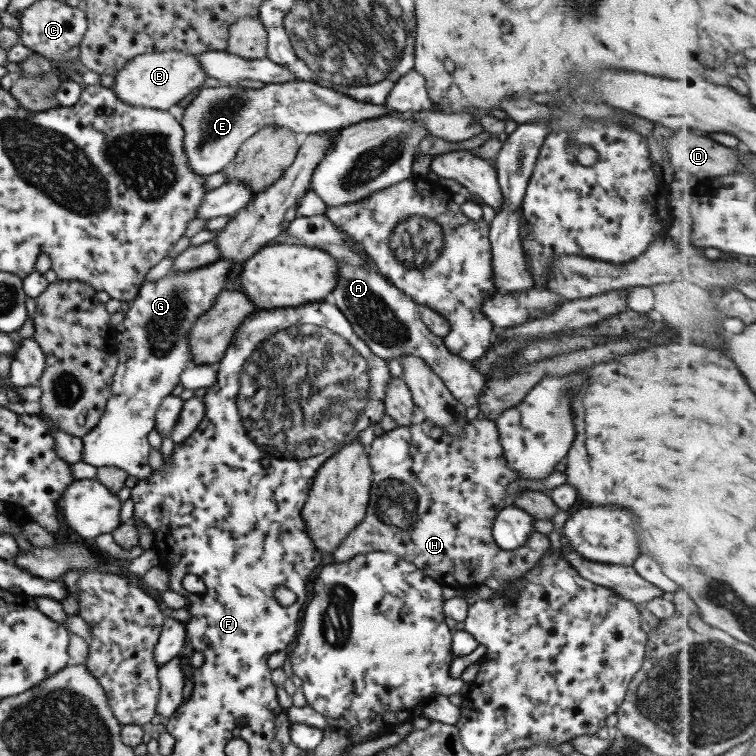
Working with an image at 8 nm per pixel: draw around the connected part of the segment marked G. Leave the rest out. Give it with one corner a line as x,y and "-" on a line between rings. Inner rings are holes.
216,260
207,266
199,266
185,272
169,272
169,274
155,281
143,281
137,290
137,294
129,302
129,309
125,313
124,320
113,326
115,354
117,364
111,383
111,394
105,403
103,413
97,421
97,425
89,429
89,433
80,439
83,442
81,462
91,464
96,469
103,466
115,466
125,470
128,476
136,479
149,477
151,468
147,464
148,450
147,433
154,428
155,411
161,404
161,399
169,395
176,384
179,384
179,374
183,369
193,363
189,354
189,342
187,333
189,327
195,324
196,319
212,307
215,297
225,290
227,274
233,260

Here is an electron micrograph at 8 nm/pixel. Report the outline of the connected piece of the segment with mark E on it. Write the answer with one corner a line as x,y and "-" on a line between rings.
289,80
279,84
263,84
259,89
253,88
234,88
227,86
224,82
217,87
201,88
199,92
183,107
181,120
183,137
182,146
187,158
188,170
197,176
209,176
220,172
235,157
237,149
241,143
255,131
263,126
283,126
293,132
305,132
305,134
320,133
323,131
345,128
361,120
369,118
379,118
387,114
397,114
397,118
407,118
407,113
395,112
387,109
384,105
362,103
353,100
349,96
341,94
338,90
319,86
303,80

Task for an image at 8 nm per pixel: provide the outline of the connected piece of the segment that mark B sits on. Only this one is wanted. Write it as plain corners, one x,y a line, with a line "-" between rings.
163,50
140,54
125,61
125,65
115,73
110,89
121,102
129,106
167,111
169,106
173,106
200,86
206,77
195,55
177,50

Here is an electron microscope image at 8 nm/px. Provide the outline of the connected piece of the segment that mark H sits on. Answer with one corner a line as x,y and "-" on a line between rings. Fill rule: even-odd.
419,418
419,420
411,426
395,427
392,430
385,431
378,437
375,437
371,441
371,445
369,446
369,448
367,448
367,452
366,452
366,454
368,455
369,466
371,466
371,470
373,472
373,476
372,476
372,484
369,489
368,505
367,505
363,520
361,520
361,522
359,522
359,524
357,524
357,526
355,526
355,528
353,528
353,530
351,530
351,532
349,532
349,534
347,534
347,536
345,536
345,538
343,538
343,540
341,540
341,544
339,546
337,546
337,548
335,548
335,550
333,550
333,552
331,553
331,556
334,558
333,562
347,562
347,560
349,560
350,558
353,558
353,556
355,556
356,554
389,552
391,554
396,554
399,558
405,559
407,562
410,562
411,564
413,564
413,566
416,566
417,570
421,571
421,574
425,574
427,577
432,578
441,587
442,586
453,586
457,589
460,588
460,589
467,589
467,590
473,589
477,585
484,584
485,580
487,580
487,578
489,578
489,576
493,576
493,578
495,578
495,580
497,580
497,582
499,582
499,583
513,582
513,580
515,580
515,578
521,578
521,576
525,576
525,572
527,572
528,570
531,570
531,568
533,568
533,566
535,566
535,564
537,564
537,561
540,560
541,556
543,556
543,554
548,550
548,548
549,548
548,537
547,537
547,535
539,533
534,530
534,532
532,532
529,535
529,538
527,538
527,540
525,541
525,546
523,546
522,548
517,548
517,549
513,549
513,550
501,550
501,548
499,548
499,546
497,546
497,544
495,544
493,537
492,537
493,521
496,517
498,510
501,510
502,508
507,507
507,504
505,504
505,498
507,498
507,496
513,496
513,494
507,494
507,492
505,492
505,488
507,488
507,485
511,484
511,482
513,482
513,480
518,479
517,473
513,472
513,469
509,469
509,466
507,466
507,461
505,461
505,457
503,457
502,447
499,442
499,433
497,433
497,429
495,428
493,421
490,421
489,419
485,419
485,418
471,419
470,421
467,422
467,424
465,424
465,426
463,426
463,433
465,433
465,436
463,436
462,440
459,440
459,438
457,438
457,439
451,438
451,436
449,436
449,434
447,434
447,432
443,432
443,430
441,430
440,428
437,428
437,426
433,426
433,424
431,424
431,422
429,422
429,420
423,420
423,419

